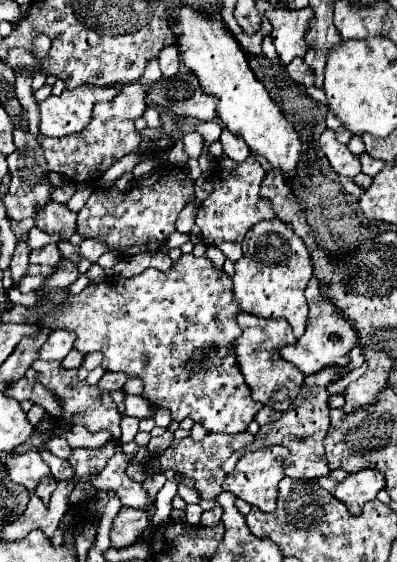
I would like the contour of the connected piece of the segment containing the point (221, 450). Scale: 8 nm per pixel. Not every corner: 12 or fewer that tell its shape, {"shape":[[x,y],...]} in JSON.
{"shape":[[208,434],[174,440],[158,466],[188,476],[200,498],[222,492],[220,466],[254,442]]}

